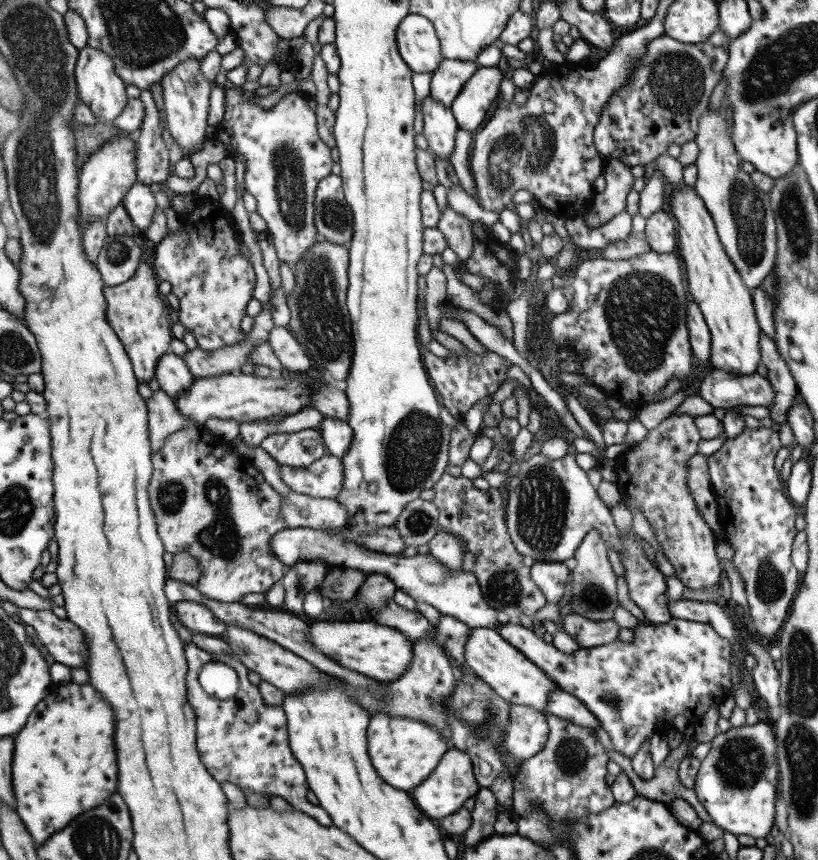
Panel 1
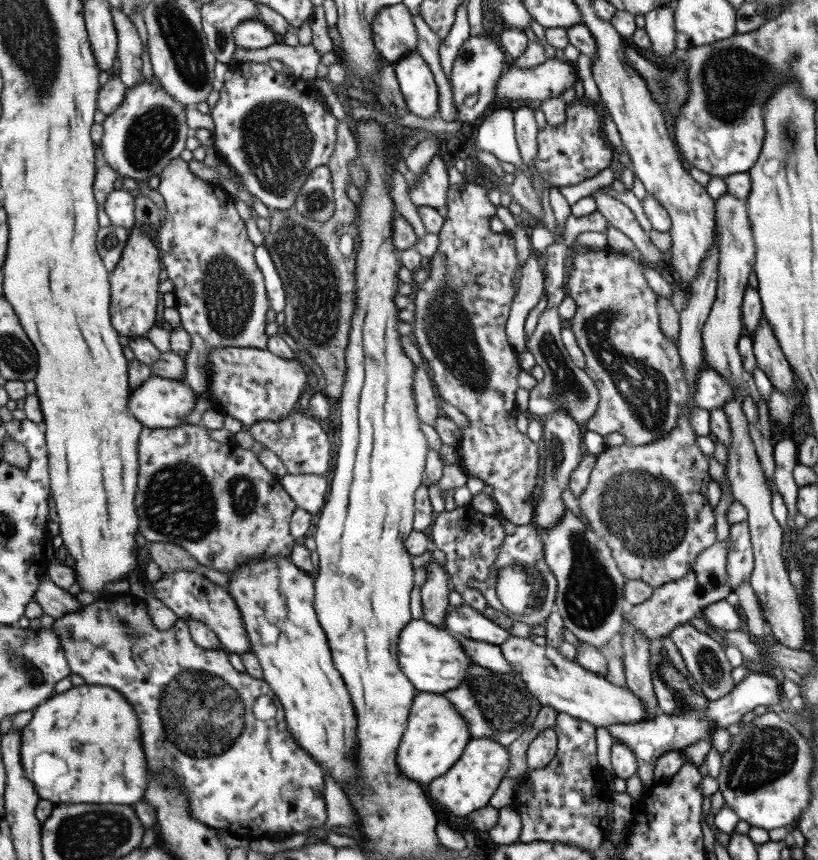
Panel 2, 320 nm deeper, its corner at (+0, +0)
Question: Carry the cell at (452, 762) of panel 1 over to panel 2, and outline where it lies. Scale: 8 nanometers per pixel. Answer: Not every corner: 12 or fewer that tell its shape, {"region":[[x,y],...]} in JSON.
{"region":[[473,737],[453,768],[427,783],[441,814],[488,805],[510,754]]}

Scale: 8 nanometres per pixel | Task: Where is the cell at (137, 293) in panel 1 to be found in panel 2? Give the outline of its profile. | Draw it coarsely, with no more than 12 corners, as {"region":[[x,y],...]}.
{"region":[[131,228],[111,273],[111,316],[127,339],[157,322],[161,256]]}

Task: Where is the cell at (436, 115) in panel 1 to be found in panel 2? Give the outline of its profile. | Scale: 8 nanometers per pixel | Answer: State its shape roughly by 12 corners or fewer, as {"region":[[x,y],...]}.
{"region":[[423,55],[395,67],[409,110],[435,116],[438,90]]}

